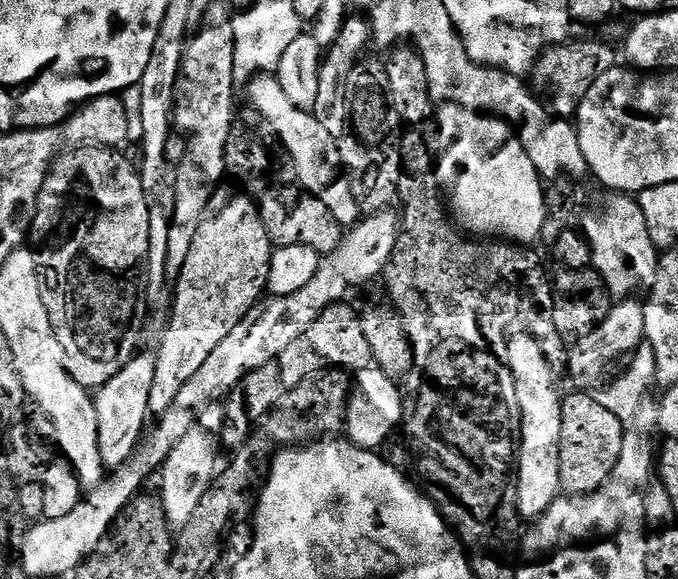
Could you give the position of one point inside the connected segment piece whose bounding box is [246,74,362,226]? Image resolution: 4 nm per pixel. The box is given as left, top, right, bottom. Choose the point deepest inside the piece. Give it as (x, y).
(315, 153)

